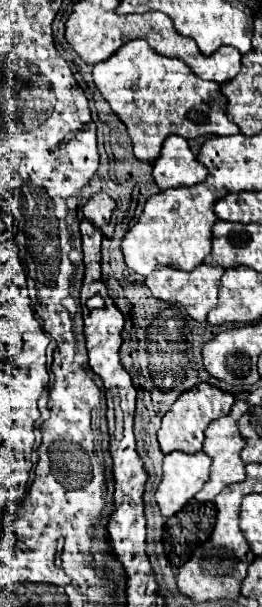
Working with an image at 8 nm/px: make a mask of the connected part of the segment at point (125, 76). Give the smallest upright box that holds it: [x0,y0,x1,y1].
[92,38,240,162]

